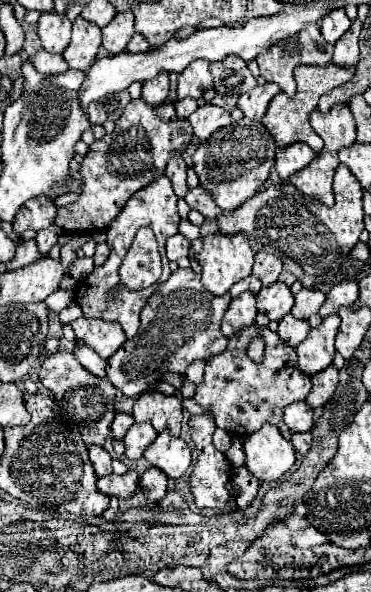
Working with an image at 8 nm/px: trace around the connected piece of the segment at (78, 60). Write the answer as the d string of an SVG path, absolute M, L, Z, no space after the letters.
M78 17L72 25L72 41L68 43L62 55L72 69L86 71L94 63L100 43L102 43L100 27Z

